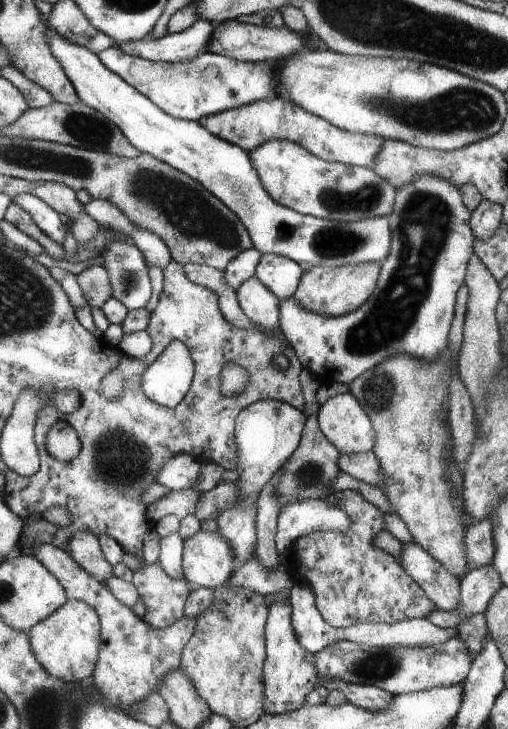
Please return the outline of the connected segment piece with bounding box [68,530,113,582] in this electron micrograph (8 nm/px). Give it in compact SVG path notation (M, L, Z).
M78 530L69 542L68 554L72 554L74 562L78 564L87 574L103 582L113 576L113 566L104 558L98 537L90 532Z

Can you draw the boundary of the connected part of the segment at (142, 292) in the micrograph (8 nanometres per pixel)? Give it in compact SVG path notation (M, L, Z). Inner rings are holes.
M110 241L100 256L104 257L103 265L110 274L113 297L123 302L130 311L144 309L152 296L152 284L148 277L150 266L141 247L124 241Z

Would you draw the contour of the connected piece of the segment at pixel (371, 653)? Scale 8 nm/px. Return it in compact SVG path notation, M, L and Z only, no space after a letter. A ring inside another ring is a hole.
M455 635L432 646L388 646L370 647L357 642L340 641L317 652L319 679L339 678L354 684L374 685L390 694L408 694L438 686L450 686L463 682L473 664L473 655L466 650L466 642Z

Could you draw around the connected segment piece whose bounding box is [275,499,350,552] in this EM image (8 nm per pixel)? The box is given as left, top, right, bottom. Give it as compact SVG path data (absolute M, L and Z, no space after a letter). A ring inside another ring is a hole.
M325 499L290 502L279 512L275 544L278 552L287 552L298 538L310 532L346 532L348 528L348 514L328 506Z

